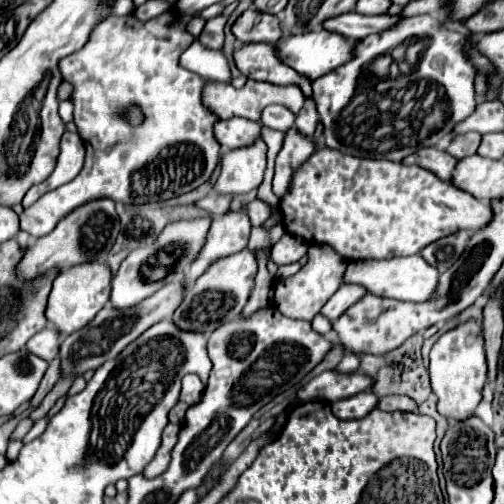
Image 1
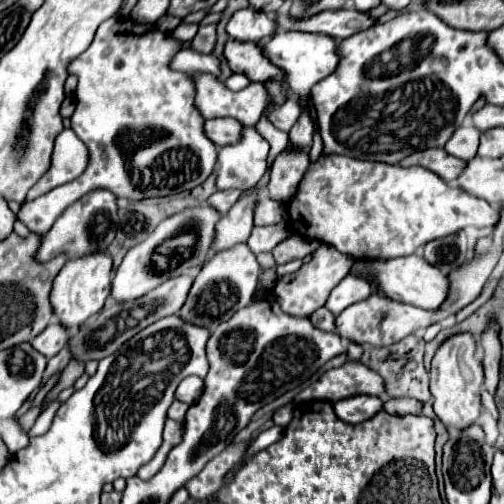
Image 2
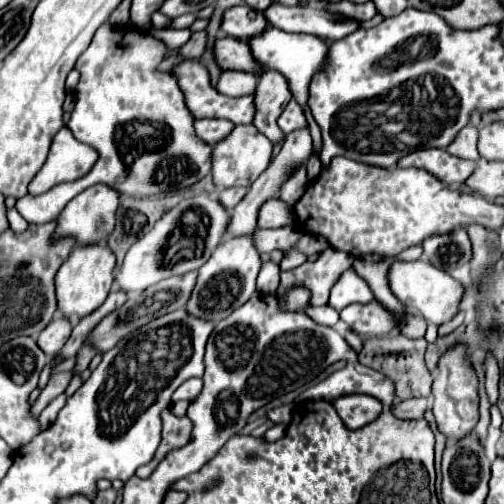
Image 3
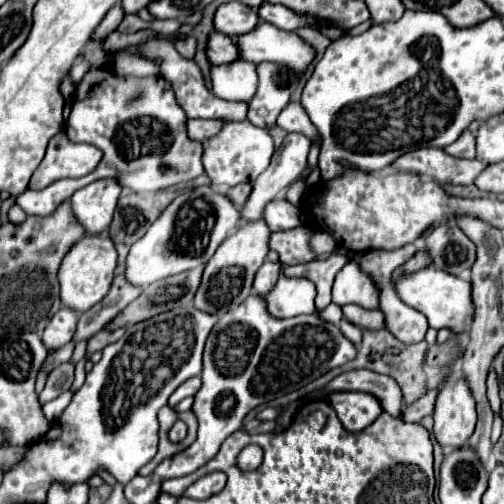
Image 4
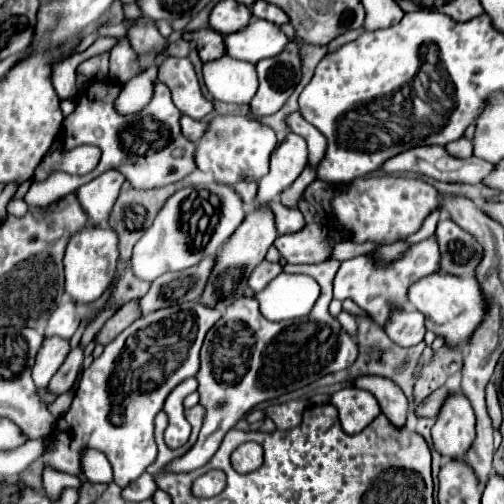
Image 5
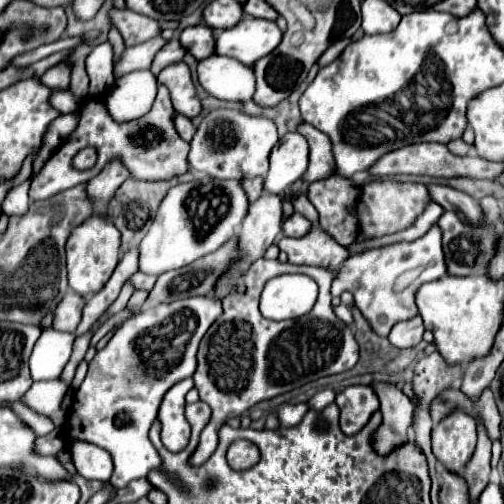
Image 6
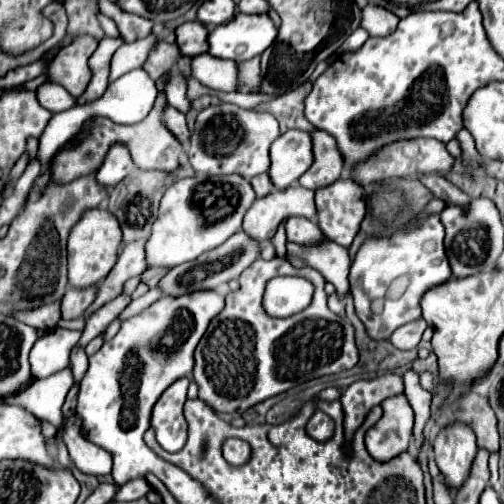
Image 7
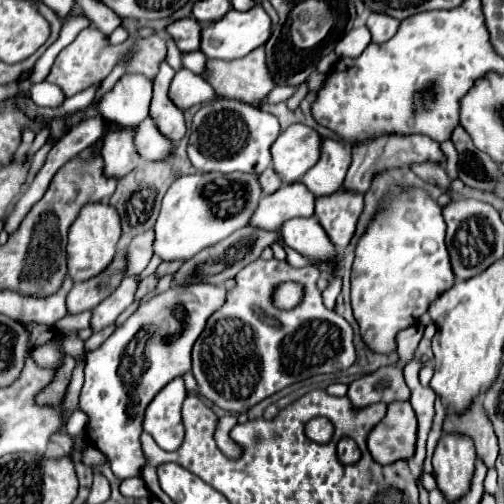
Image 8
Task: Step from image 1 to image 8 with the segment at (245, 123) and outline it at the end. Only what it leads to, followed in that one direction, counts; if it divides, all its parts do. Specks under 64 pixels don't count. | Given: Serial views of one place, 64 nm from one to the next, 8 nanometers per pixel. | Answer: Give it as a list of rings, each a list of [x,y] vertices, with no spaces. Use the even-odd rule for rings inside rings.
[[[162,62],[160,72],[154,78],[154,98],[150,104],[150,116],[154,118],[156,126],[164,136],[168,136],[172,142],[180,142],[186,134],[184,112],[168,98],[168,88],[174,74],[176,72],[166,62]]]

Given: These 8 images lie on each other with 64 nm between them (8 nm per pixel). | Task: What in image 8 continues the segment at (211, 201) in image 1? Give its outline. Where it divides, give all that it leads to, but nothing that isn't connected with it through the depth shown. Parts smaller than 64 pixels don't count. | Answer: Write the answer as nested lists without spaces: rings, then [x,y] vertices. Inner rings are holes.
[[[272,168],[264,170],[264,172],[258,176],[258,180],[260,180],[260,188],[262,188],[262,194],[272,194],[272,192],[276,192],[276,190],[282,186],[280,178],[276,176],[276,172],[274,172]]]

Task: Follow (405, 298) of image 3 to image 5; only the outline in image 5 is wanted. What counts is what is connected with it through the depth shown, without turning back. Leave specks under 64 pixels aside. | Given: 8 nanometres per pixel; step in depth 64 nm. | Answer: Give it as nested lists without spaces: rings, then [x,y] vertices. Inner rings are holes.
[[[434,272],[432,276],[424,276],[424,280],[416,280],[416,284],[408,288],[408,302],[426,316],[426,328],[436,336],[442,334],[450,346],[466,344],[476,326],[482,322],[486,310],[484,298],[480,296],[480,286],[474,278],[462,280],[442,272]]]

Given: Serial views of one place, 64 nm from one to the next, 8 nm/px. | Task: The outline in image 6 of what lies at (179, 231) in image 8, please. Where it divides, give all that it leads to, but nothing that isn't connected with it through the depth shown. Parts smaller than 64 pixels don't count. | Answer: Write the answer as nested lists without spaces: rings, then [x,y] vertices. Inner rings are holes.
[[[196,180],[174,186],[160,204],[160,210],[140,242],[140,272],[160,276],[168,270],[184,268],[198,258],[218,250],[236,234],[248,212],[248,198],[238,180]]]

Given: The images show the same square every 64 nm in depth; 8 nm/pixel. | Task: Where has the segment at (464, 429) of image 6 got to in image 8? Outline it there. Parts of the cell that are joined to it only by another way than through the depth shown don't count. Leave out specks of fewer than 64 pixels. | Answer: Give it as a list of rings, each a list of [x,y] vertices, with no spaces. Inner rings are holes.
[[[442,434],[436,444],[432,464],[438,488],[446,494],[450,502],[458,500],[462,494],[468,492],[474,474],[474,462],[476,448],[472,448],[468,436]]]

